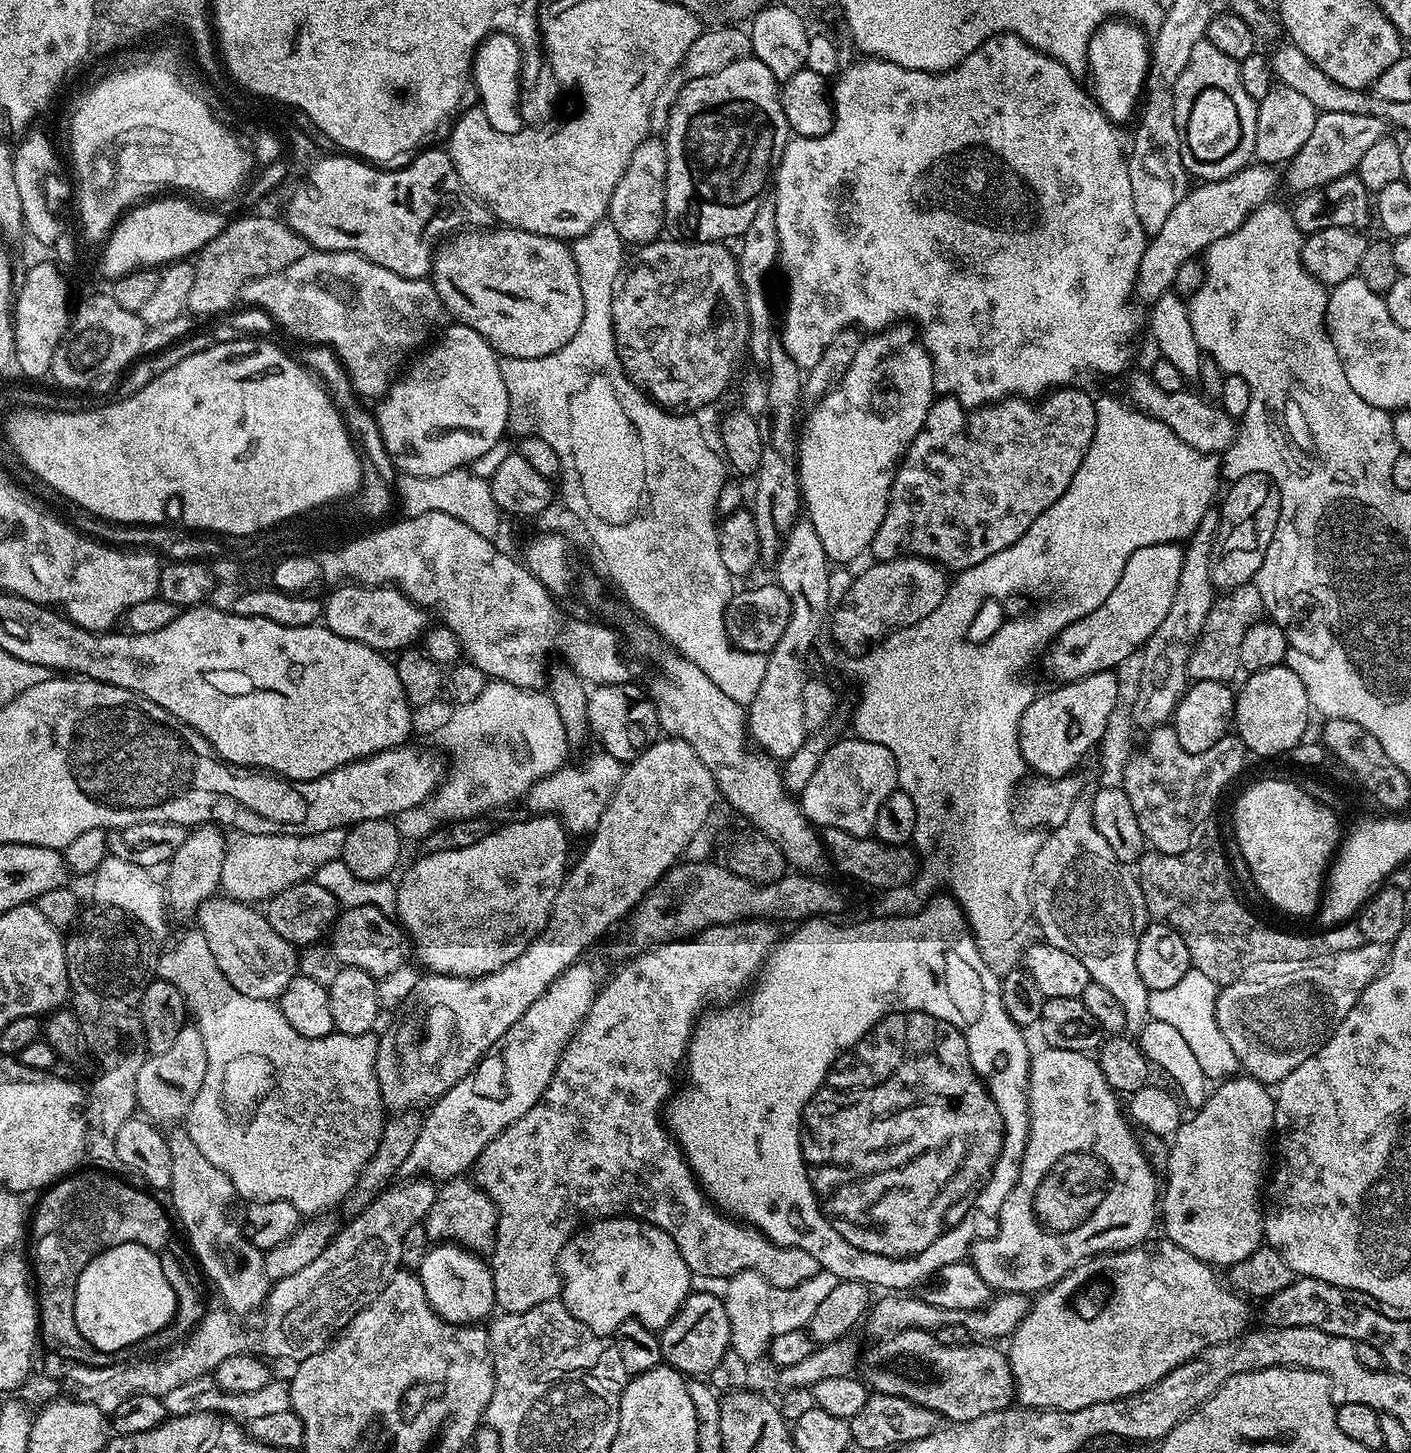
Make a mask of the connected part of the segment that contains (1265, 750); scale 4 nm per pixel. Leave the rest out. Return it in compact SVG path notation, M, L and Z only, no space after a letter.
M1279 664L1261 672L1251 673L1236 692L1235 735L1240 737L1245 749L1256 756L1280 756L1290 753L1305 739L1310 705L1306 686L1294 670Z

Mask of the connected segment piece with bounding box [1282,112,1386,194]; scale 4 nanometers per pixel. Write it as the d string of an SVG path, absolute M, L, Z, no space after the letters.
M1321 112L1317 115L1314 122L1314 130L1310 133L1310 139L1306 141L1306 146L1302 146L1302 150L1298 150L1298 154L1286 165L1286 171L1283 173L1282 180L1288 183L1288 188L1295 194L1307 194L1322 190L1330 182L1334 182L1338 178L1355 173L1358 162L1362 162L1362 158L1366 155L1366 150L1370 150L1370 146L1374 146L1374 142L1385 139L1386 132L1385 121L1374 118L1370 114L1330 114L1329 112Z

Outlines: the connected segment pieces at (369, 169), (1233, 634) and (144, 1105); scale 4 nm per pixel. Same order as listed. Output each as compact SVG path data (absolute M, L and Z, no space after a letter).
M447 151L413 155L413 160L405 168L396 168L393 172L383 172L380 169L383 167L373 166L351 154L336 155L340 156L321 155L307 169L308 181L298 185L296 193L288 200L286 223L306 238L313 249L326 252L328 240L344 240L344 252L357 252L359 256L365 256L378 266L386 266L386 270L394 270L394 274L407 280L422 280L431 273L434 259L434 248L428 245L428 236L439 241L445 234L467 228L484 230L493 223L492 213L462 186Z
M1255 583L1243 584L1221 595L1213 603L1204 629L1200 631L1200 638L1188 659L1189 677L1193 681L1232 682L1236 672L1241 671L1242 638L1246 638L1246 630L1250 630L1250 626L1264 615L1262 594L1256 589Z
M186 1022L174 1038L174 1046L161 1052L153 1052L142 1062L136 1083L136 1103L139 1111L157 1126L176 1126L187 1117L198 1090L206 1078L206 1066L210 1049L204 1045L200 1029L195 1023Z

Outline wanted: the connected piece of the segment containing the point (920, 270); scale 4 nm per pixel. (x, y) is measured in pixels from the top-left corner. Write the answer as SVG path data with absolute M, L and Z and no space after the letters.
M999 32L997 36L992 36L984 40L961 64L950 69L948 72L919 72L898 66L889 60L879 58L860 58L857 64L852 64L843 69L835 77L834 83L830 88L832 106L836 114L836 120L832 123L832 129L822 138L806 138L796 136L789 139L788 145L784 147L778 163L774 168L774 193L777 202L777 242L780 244L779 263L784 263L784 276L788 279L788 309L784 312L784 336L782 343L787 354L794 358L800 369L809 370L818 363L824 348L830 345L835 336L844 329L851 329L853 325L865 333L873 334L885 329L897 322L903 321L903 316L909 316L916 320L915 327L918 329L919 339L922 341L925 350L932 359L933 382L935 391L940 394L954 396L963 408L974 409L985 406L995 405L997 402L1009 397L1018 396L1021 398L1040 398L1045 394L1061 387L1073 383L1075 376L1080 376L1083 372L1093 372L1096 376L1116 376L1119 372L1124 372L1132 364L1132 355L1136 352L1136 339L1142 332L1142 312L1132 305L1134 301L1134 289L1136 277L1140 270L1140 259L1144 253L1142 245L1146 237L1142 230L1142 222L1138 214L1134 214L1134 194L1130 194L1130 178L1128 174L1128 158L1125 145L1120 145L1120 140L1116 137L1113 121L1108 119L1108 115L1096 104L1095 99L1080 85L1081 81L1066 70L1054 58L1050 58L1044 52L1039 52L1036 48L1031 48L1026 41L1014 35L1012 32Z

